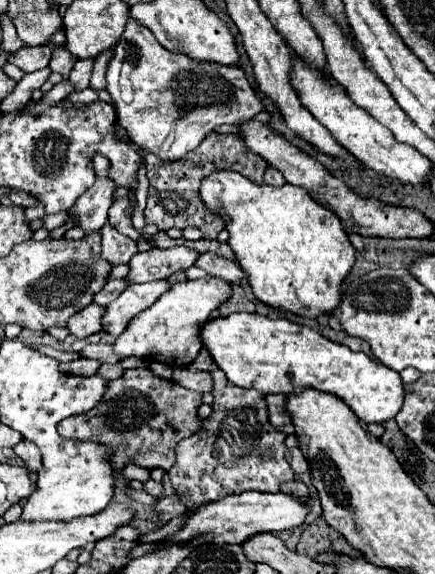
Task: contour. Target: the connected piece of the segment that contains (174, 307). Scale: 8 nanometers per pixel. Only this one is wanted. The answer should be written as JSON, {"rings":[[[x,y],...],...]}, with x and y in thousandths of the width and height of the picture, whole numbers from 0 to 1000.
{"rings":[[[467,483],[453,490],[402,493],[389,510],[370,514],[343,538],[320,545],[264,594],[264,615],[283,622],[324,622],[370,629],[389,639],[430,639],[462,608],[457,580],[485,542],[531,517],[531,493],[508,483]]]}

